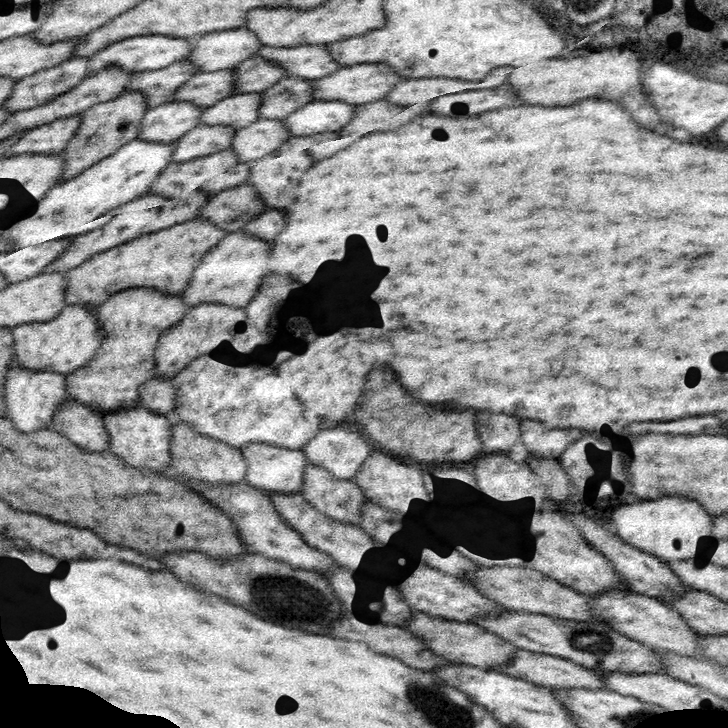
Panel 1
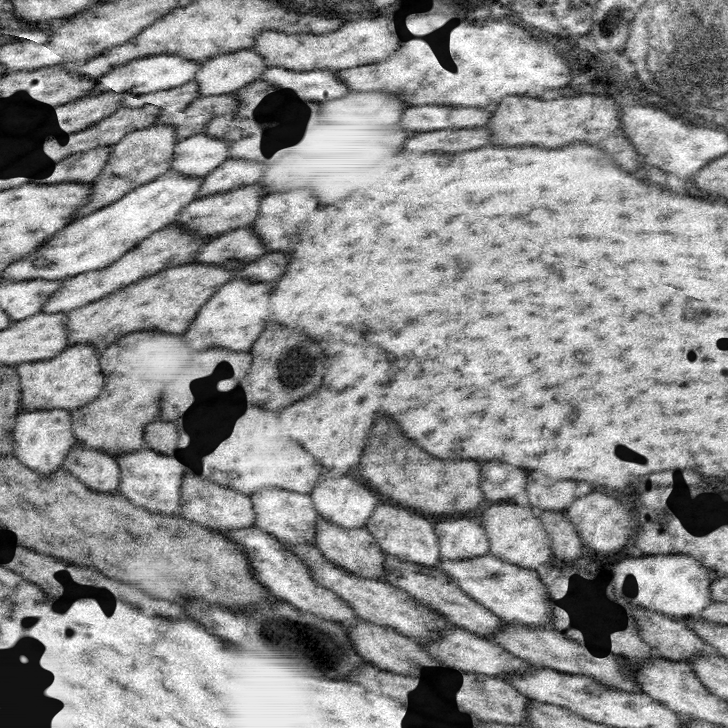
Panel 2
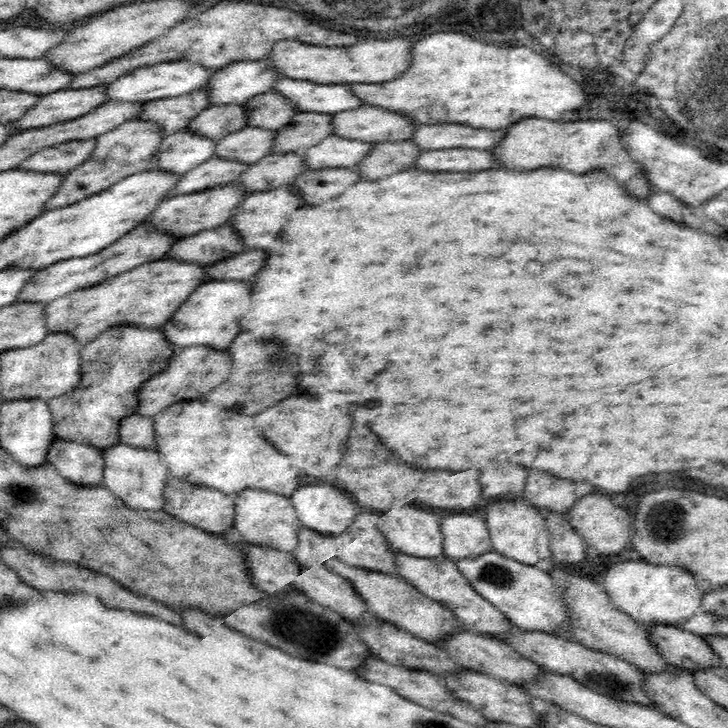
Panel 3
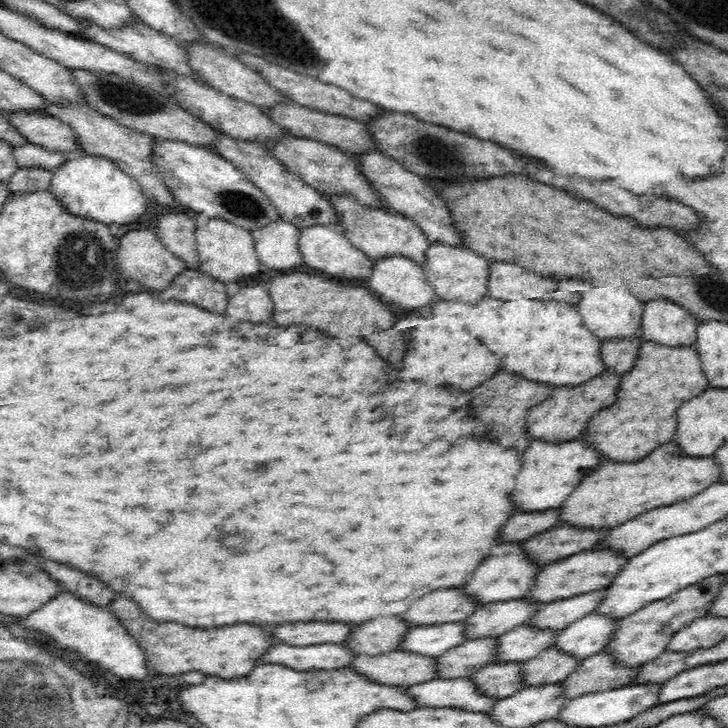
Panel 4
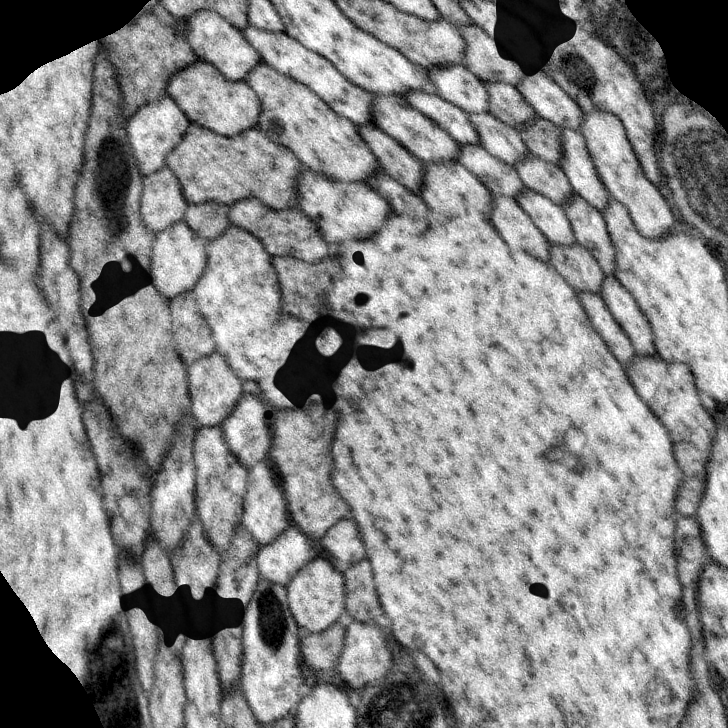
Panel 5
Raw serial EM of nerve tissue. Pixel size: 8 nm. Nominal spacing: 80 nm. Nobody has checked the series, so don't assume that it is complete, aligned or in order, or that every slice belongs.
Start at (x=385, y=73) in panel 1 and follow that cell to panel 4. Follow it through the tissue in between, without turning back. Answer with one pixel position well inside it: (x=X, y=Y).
(x=399, y=668)

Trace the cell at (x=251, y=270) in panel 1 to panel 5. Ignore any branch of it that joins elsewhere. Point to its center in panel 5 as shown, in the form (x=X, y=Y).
(x=352, y=212)

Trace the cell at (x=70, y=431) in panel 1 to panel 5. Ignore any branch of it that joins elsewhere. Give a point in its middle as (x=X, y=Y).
(x=163, y=203)

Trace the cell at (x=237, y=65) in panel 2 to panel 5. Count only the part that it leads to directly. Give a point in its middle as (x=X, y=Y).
(x=549, y=102)

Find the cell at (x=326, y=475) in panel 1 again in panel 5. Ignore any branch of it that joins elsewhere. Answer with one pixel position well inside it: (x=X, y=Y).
(x=221, y=479)

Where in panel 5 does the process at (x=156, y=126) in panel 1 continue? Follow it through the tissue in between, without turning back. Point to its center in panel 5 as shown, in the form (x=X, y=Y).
(x=458, y=86)

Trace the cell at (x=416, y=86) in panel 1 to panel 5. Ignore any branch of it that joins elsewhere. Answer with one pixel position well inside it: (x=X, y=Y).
(x=624, y=308)

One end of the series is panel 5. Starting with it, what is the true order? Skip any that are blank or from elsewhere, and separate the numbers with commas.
5, 4, 3, 2, 1

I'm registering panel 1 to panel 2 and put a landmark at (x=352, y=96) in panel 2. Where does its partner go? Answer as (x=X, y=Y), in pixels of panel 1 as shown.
(x=332, y=74)

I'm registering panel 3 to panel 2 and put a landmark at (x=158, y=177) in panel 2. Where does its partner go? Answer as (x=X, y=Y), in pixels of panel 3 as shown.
(x=154, y=168)

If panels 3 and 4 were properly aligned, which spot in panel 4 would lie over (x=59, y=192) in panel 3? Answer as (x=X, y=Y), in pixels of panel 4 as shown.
(x=692, y=600)

